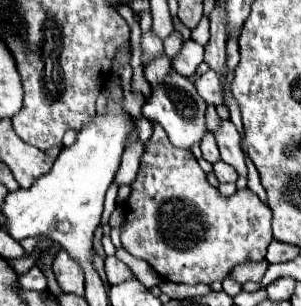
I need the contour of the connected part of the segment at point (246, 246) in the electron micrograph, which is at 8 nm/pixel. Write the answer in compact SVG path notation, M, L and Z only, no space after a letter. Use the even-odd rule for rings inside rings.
M157 121L153 123L153 135L145 143L141 155L137 179L131 183L131 195L125 207L125 225L121 227L123 247L139 259L145 259L165 281L171 283L213 283L223 281L225 275L241 263L263 261L271 235L271 209L251 191L243 189L231 197L223 197L215 187L205 179L203 169L199 167L195 155L189 149L177 149L169 143L163 127Z

